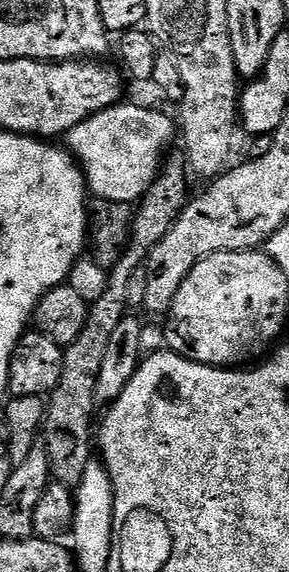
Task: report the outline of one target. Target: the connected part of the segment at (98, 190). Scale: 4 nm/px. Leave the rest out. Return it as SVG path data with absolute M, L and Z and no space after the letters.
M124 100L118 106L105 108L72 128L65 135L65 146L83 167L88 191L95 198L138 203L155 182L168 157L166 154L171 141L177 138L177 122L172 115L171 118L159 110L134 106L130 100Z

